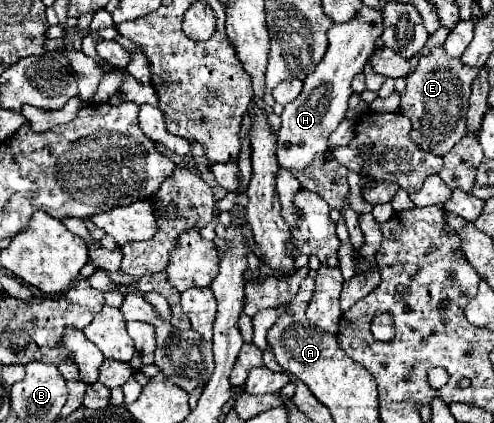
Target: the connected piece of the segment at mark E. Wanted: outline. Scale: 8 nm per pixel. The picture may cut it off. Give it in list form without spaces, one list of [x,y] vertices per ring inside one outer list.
[[[442,47],[422,57],[416,69],[406,77],[406,91],[400,97],[400,113],[412,121],[410,137],[426,153],[444,155],[466,135],[466,109],[470,85],[478,69],[466,69],[460,59],[448,57]]]

